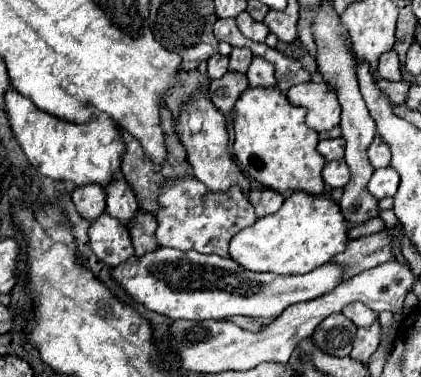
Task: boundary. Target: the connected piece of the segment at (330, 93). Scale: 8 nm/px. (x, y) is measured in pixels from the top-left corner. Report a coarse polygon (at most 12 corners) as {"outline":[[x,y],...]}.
{"outline":[[306,81],[288,101],[308,109],[306,125],[326,133],[340,123],[336,89]]}

